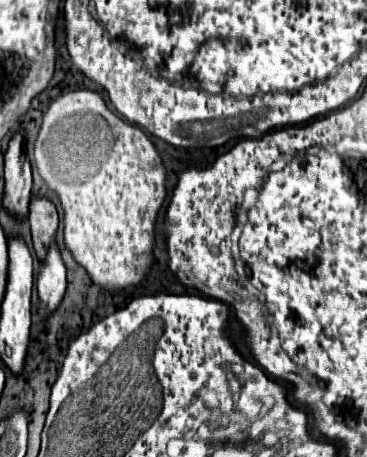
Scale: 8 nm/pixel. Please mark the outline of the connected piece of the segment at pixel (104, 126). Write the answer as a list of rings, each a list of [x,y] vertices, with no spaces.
[[[79,88],[79,90],[71,90],[63,96],[59,96],[51,106],[49,110],[45,112],[43,116],[43,124],[41,124],[41,130],[39,130],[39,136],[35,140],[35,166],[43,178],[43,182],[47,184],[49,190],[53,190],[59,200],[61,200],[61,208],[63,208],[63,224],[65,224],[65,248],[71,252],[73,260],[83,266],[91,278],[93,284],[101,286],[105,292],[119,292],[123,288],[129,288],[129,286],[137,286],[143,282],[143,278],[151,272],[151,266],[153,266],[153,246],[155,246],[155,222],[157,222],[157,216],[159,216],[159,210],[163,206],[163,200],[167,196],[167,188],[165,188],[165,182],[167,182],[167,170],[165,170],[165,164],[163,164],[163,158],[159,154],[159,150],[155,148],[155,144],[151,142],[151,138],[139,128],[139,126],[133,126],[125,120],[121,120],[105,102],[103,94],[97,92],[97,90],[87,90],[87,88]]]

